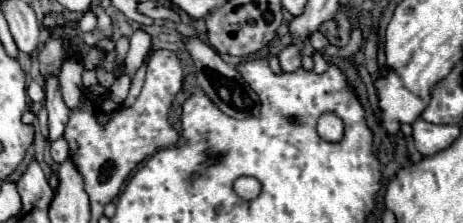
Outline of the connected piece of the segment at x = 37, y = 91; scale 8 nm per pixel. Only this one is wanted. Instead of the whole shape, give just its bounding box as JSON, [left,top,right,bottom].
[27,82,45,104]

